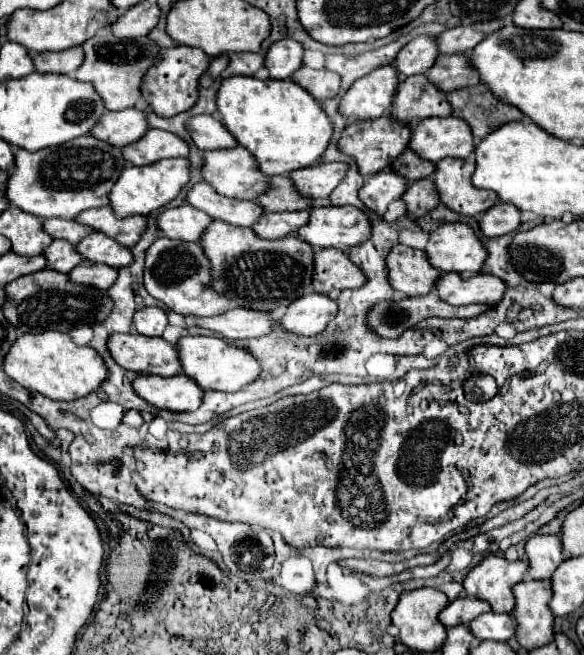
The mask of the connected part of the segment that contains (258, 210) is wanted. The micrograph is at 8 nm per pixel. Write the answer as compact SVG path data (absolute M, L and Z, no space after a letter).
M207 182L195 184L187 192L187 204L209 214L213 220L227 222L231 226L251 226L263 214L263 208L257 202L233 200L217 194Z

